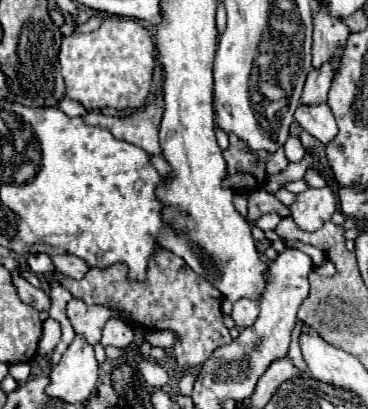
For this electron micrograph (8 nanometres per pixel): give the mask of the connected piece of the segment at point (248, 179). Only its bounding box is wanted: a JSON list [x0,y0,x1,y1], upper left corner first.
[223,134,271,194]

